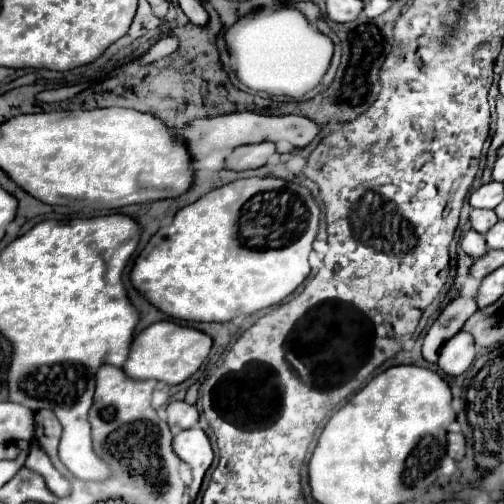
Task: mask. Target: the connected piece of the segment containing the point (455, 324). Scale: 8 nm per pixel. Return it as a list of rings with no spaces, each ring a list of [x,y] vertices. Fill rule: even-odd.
[[[456,298],[454,302],[450,302],[444,312],[438,316],[438,320],[432,324],[432,328],[428,330],[424,344],[422,344],[422,356],[426,362],[434,364],[438,362],[438,352],[440,348],[456,334],[460,332],[460,328],[464,326],[464,322],[478,310],[476,302],[472,298]]]

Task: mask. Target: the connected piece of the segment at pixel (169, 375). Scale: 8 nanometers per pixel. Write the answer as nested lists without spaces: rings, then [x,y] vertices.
[[[162,320],[140,332],[132,344],[124,372],[136,380],[162,380],[166,384],[180,384],[190,378],[204,362],[212,348],[212,338],[192,326],[180,326],[172,320]]]

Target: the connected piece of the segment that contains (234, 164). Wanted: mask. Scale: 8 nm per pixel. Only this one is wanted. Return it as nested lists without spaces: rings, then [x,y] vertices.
[[[260,142],[260,144],[244,144],[240,148],[234,148],[232,154],[226,156],[226,168],[228,170],[250,170],[260,168],[268,162],[270,154],[274,154],[272,142]]]

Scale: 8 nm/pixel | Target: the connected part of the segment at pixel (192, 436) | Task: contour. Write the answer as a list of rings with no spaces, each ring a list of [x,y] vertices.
[[[202,428],[182,430],[174,436],[172,446],[174,446],[174,452],[178,454],[178,458],[184,460],[186,464],[190,464],[190,468],[194,472],[194,486],[200,488],[202,478],[214,458],[206,432]]]

